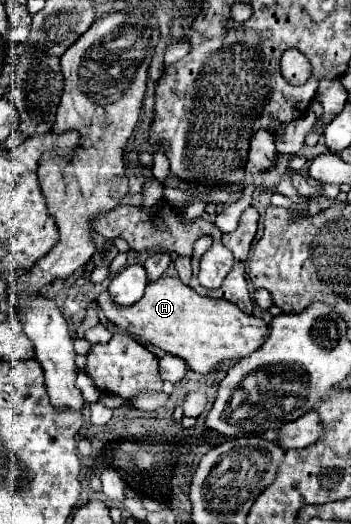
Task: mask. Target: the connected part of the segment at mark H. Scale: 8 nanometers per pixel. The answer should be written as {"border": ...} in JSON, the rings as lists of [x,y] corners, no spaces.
{"border":[[[161,277],[149,283],[145,295],[135,305],[121,307],[113,303],[107,291],[97,297],[97,305],[121,331],[181,357],[197,373],[209,373],[209,369],[221,361],[247,357],[261,347],[267,337],[267,323],[263,319],[245,315],[235,303],[225,299],[201,297],[189,285],[181,283],[179,277]]]}

